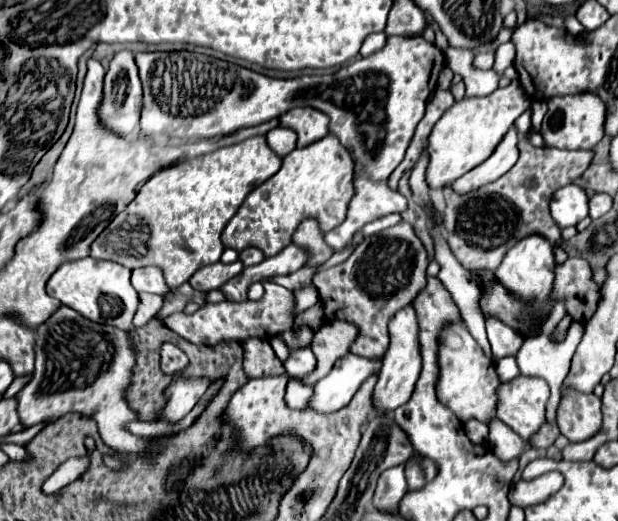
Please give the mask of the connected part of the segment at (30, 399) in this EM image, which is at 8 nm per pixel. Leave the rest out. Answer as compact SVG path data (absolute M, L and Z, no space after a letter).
M61 305L45 323L41 323L37 327L35 373L33 373L33 379L17 393L17 399L19 399L17 413L21 417L21 423L25 427L31 427L39 421L45 421L45 419L55 421L69 411L77 411L77 413L91 417L97 423L101 441L115 455L119 455L121 459L127 459L127 461L143 459L143 461L151 463L155 457L153 447L151 447L153 441L147 437L137 437L137 435L127 431L127 425L131 421L139 421L137 411L133 411L125 399L125 395L127 395L125 389L131 387L131 375L135 373L135 361L137 361L137 353L135 353L129 331L115 329L113 325L89 321L87 317L75 313L75 309Z

